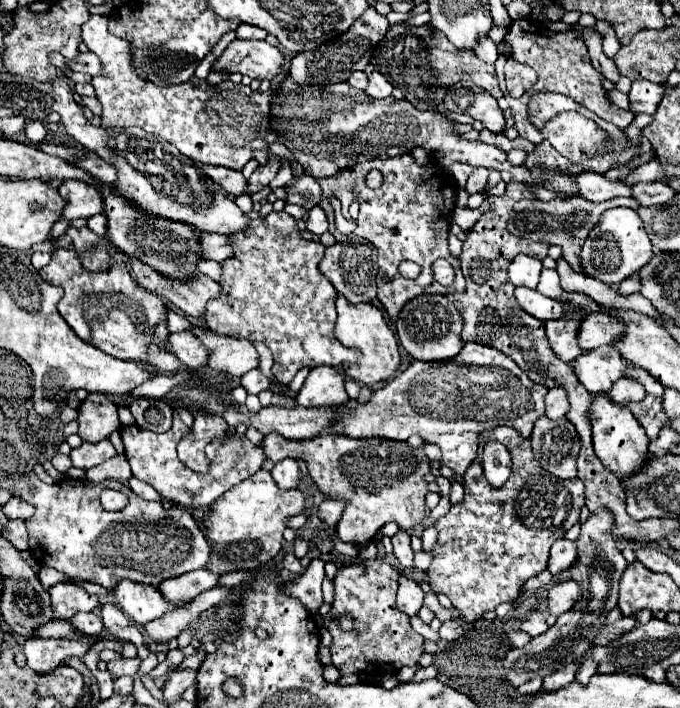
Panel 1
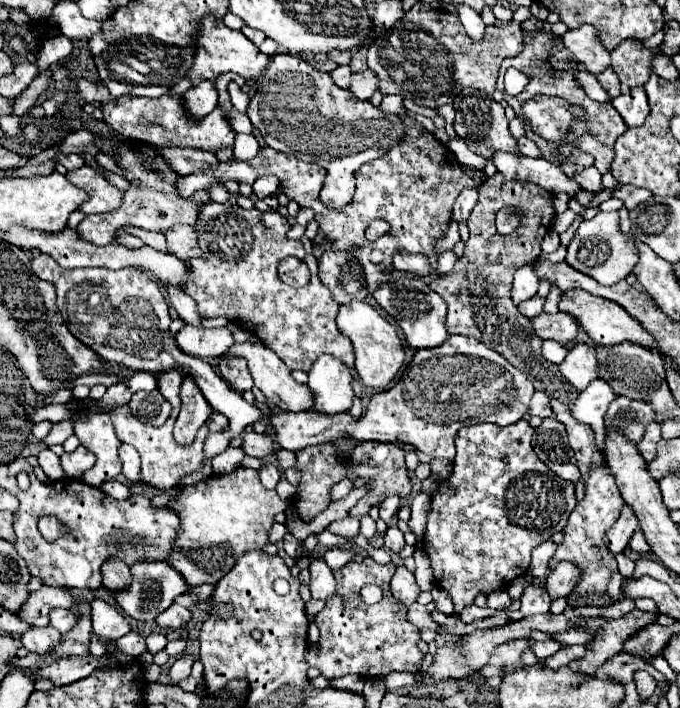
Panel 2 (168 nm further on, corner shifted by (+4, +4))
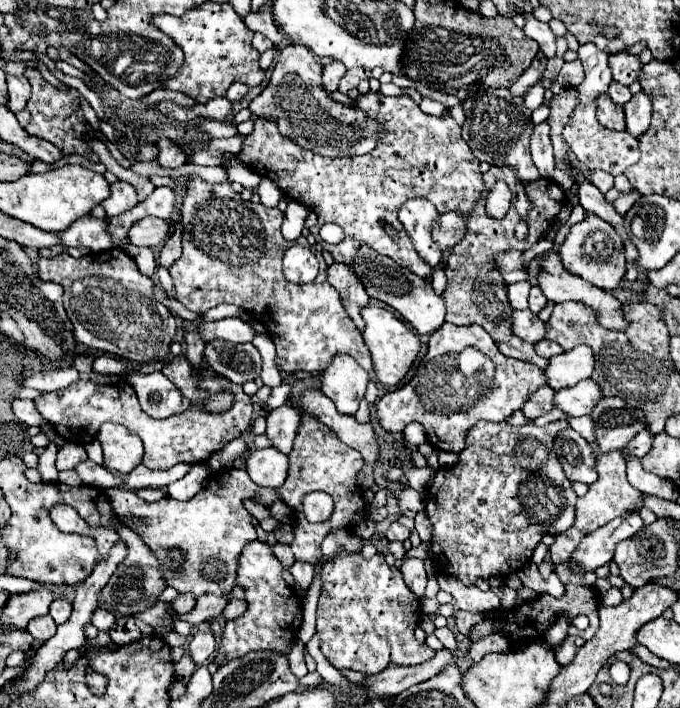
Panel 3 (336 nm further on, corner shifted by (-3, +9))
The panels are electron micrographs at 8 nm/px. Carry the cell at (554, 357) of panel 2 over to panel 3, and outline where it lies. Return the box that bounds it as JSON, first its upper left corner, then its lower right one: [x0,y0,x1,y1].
[535,339,561,359]

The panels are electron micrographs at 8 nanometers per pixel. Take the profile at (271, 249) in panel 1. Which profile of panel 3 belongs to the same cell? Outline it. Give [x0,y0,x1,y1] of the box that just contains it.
[169,177,371,373]

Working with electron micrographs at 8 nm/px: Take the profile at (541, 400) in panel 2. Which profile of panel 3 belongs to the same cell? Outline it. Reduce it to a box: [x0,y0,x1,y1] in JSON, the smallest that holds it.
[523,385,553,417]

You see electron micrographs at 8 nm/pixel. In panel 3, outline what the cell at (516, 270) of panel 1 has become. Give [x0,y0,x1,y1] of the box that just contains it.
[507,281,531,309]

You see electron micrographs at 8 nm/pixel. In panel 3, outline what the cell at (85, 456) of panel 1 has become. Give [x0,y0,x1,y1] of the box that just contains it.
[57,443,87,471]

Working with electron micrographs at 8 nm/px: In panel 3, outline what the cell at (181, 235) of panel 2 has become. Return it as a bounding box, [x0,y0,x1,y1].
[129,217,173,247]

